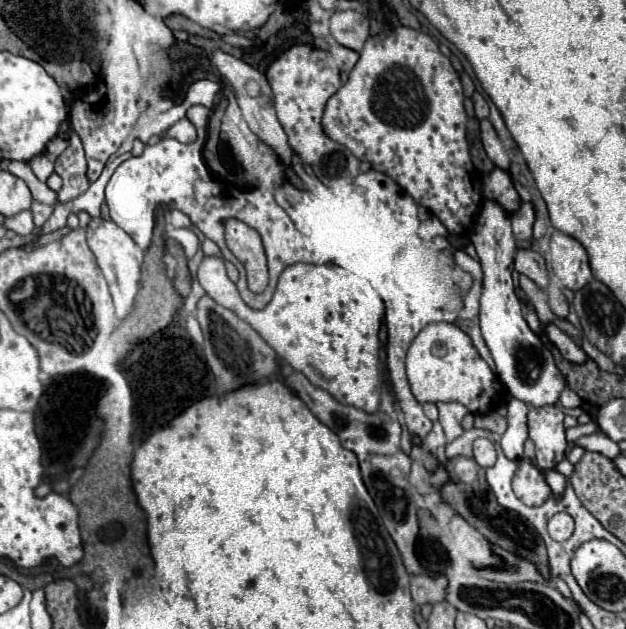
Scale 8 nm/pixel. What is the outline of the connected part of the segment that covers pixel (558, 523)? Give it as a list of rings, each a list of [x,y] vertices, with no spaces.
[[[560,512],[556,514],[550,522],[548,522],[548,532],[554,540],[562,542],[562,540],[568,540],[572,536],[572,530],[574,530],[574,520],[570,514],[566,512]]]

